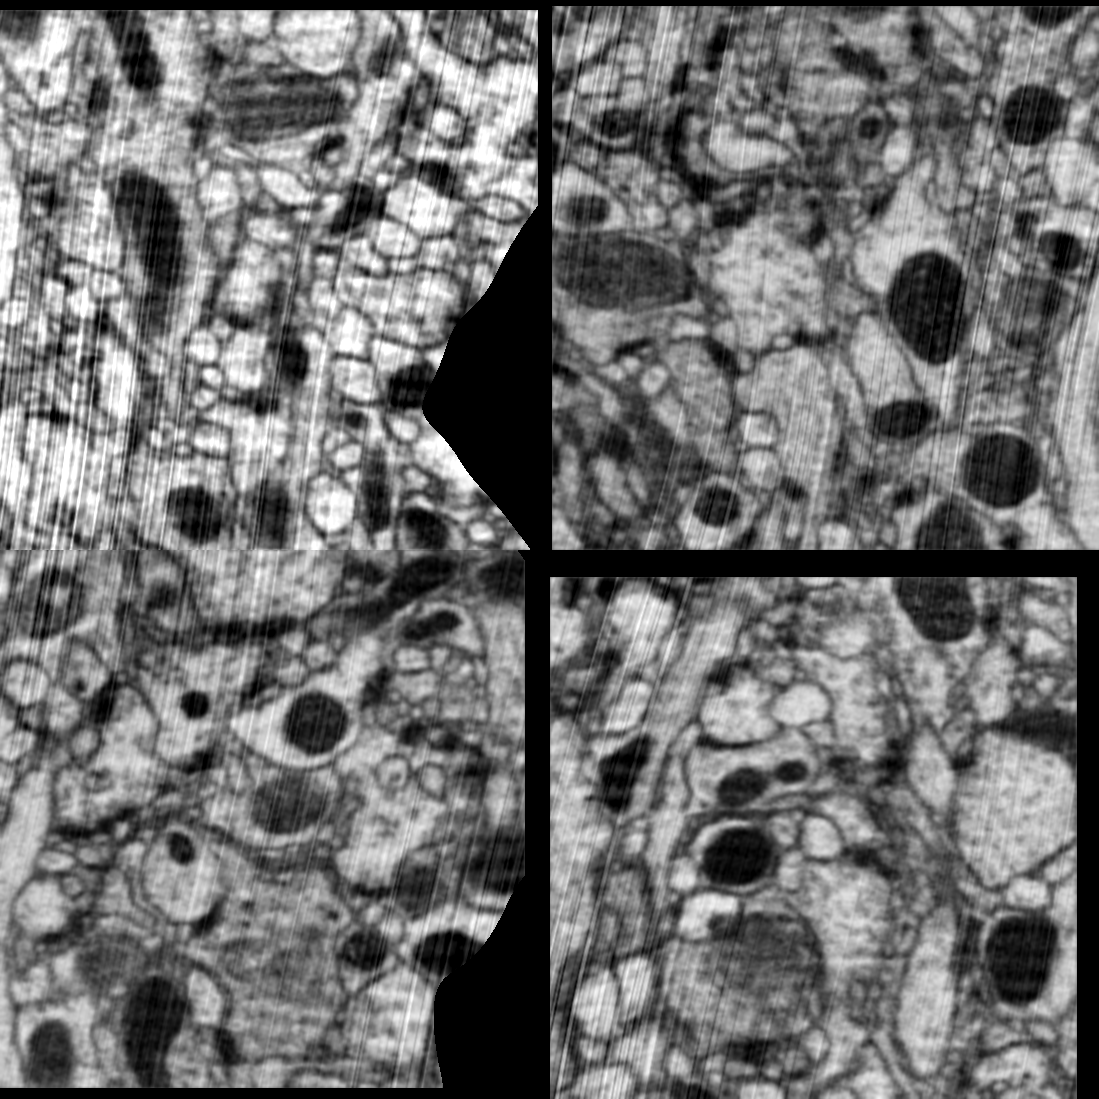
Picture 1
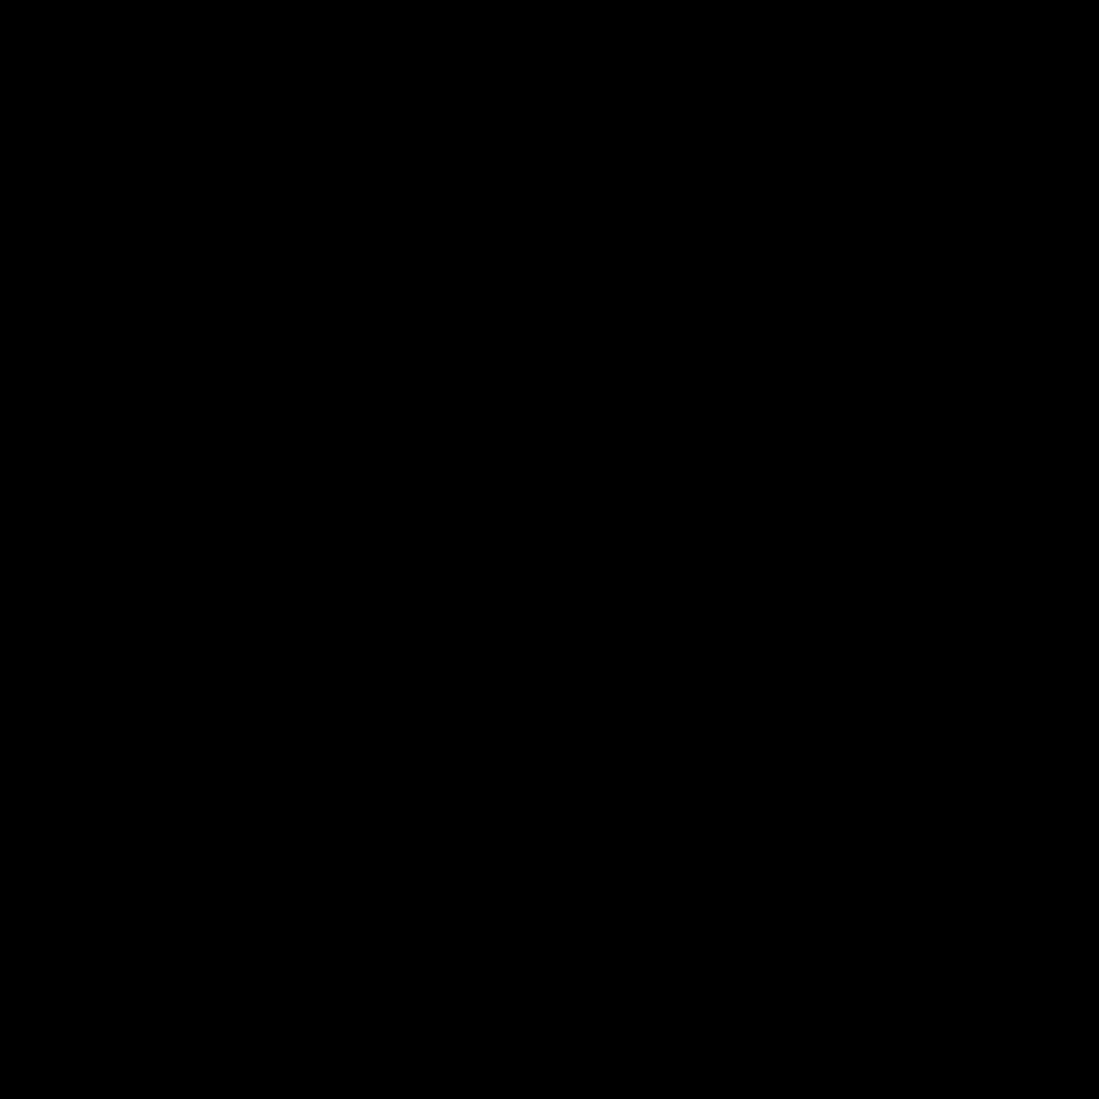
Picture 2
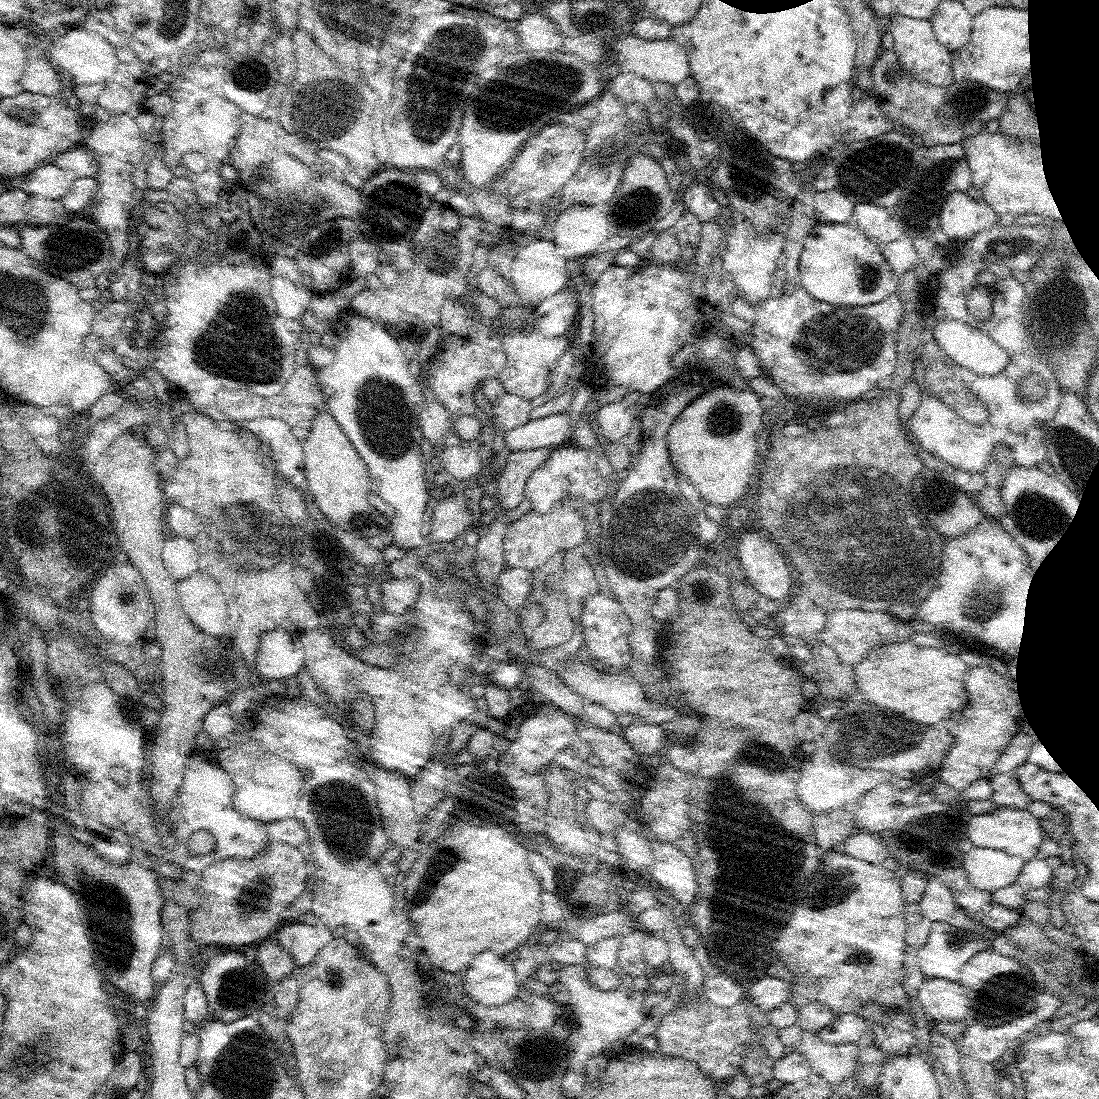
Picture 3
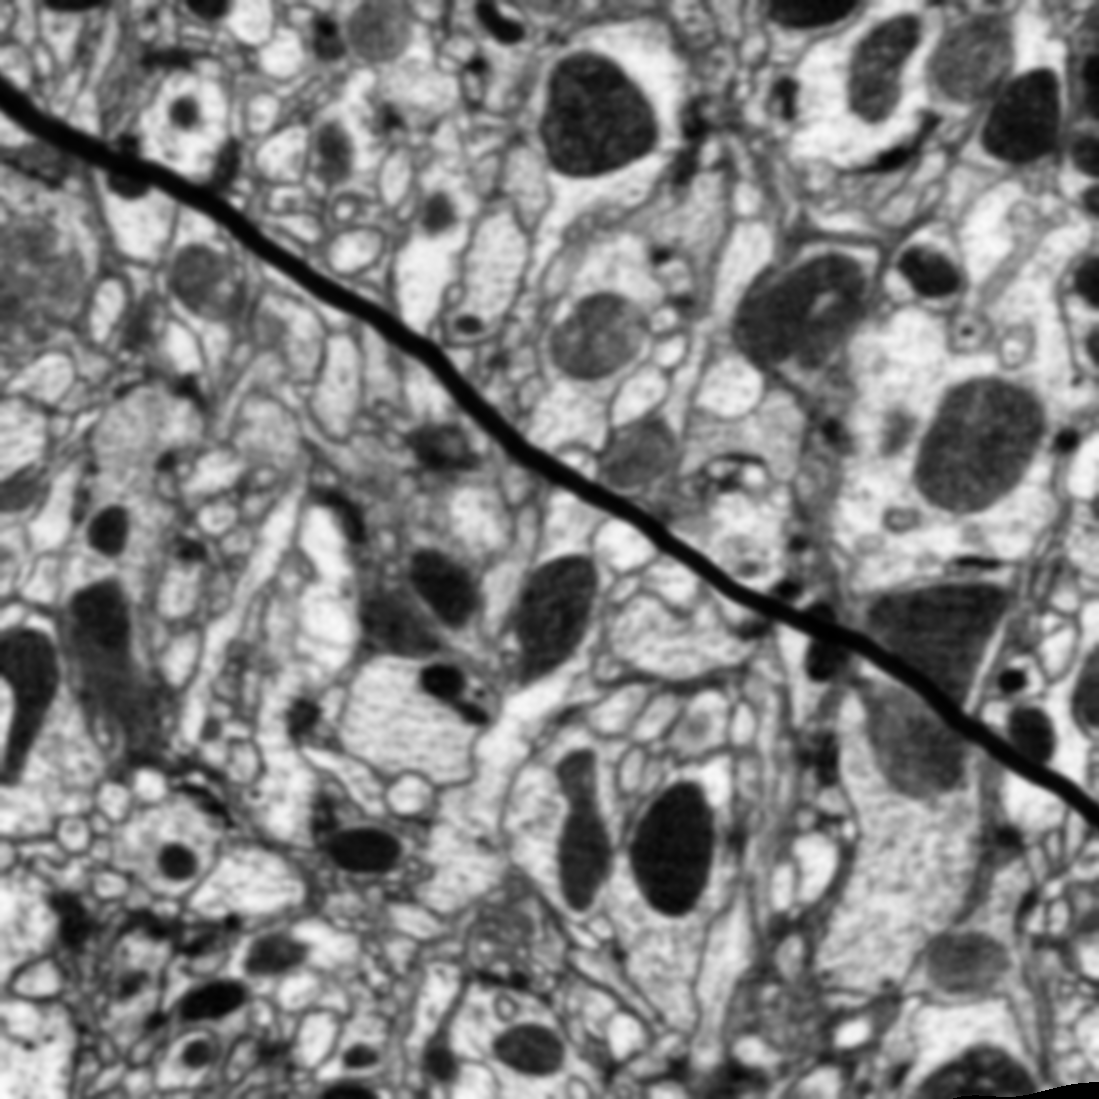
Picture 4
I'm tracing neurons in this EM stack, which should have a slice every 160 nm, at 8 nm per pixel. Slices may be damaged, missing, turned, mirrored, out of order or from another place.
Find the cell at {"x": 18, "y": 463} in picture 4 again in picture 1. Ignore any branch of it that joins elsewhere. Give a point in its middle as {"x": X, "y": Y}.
{"x": 319, "y": 31}

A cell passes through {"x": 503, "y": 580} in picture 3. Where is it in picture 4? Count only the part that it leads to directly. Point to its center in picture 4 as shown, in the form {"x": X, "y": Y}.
{"x": 337, "y": 396}

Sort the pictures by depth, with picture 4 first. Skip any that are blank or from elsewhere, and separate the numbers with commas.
4, 3, 1

